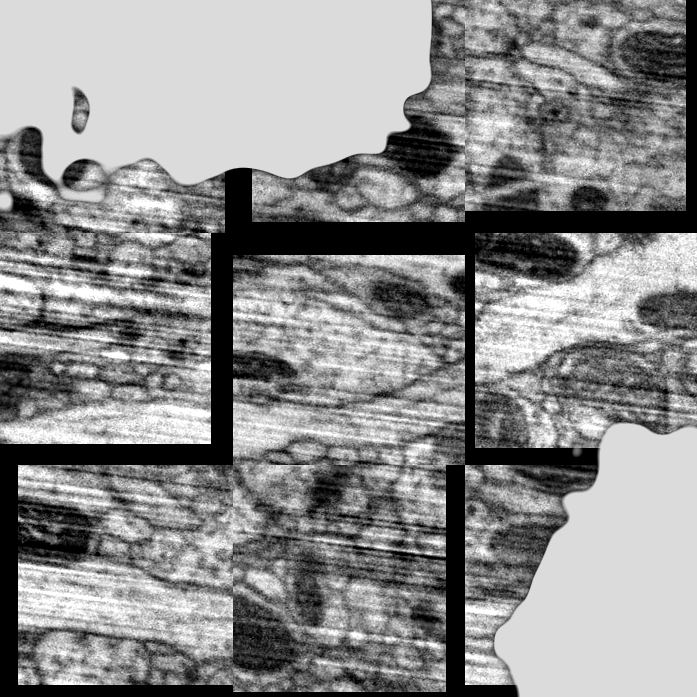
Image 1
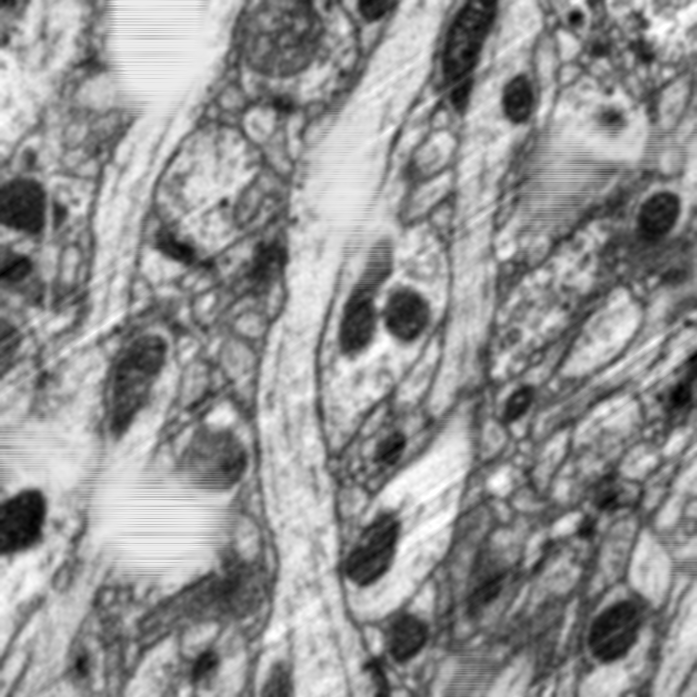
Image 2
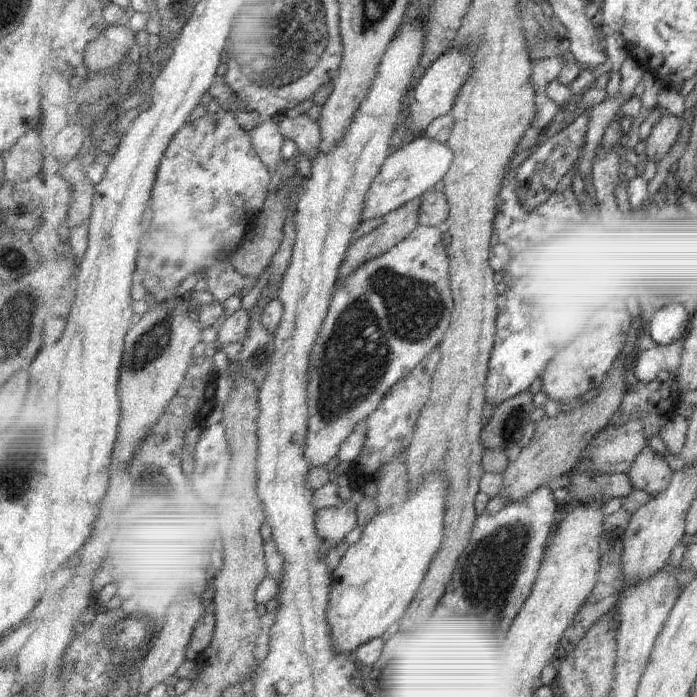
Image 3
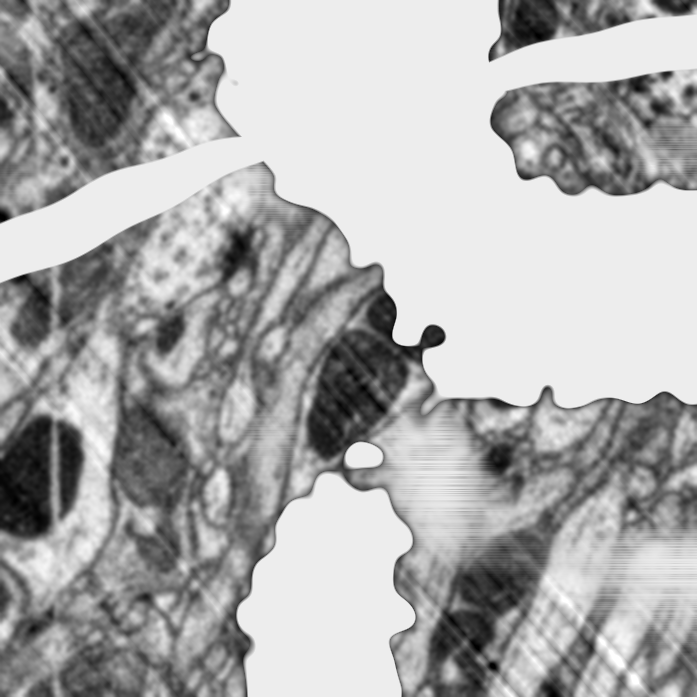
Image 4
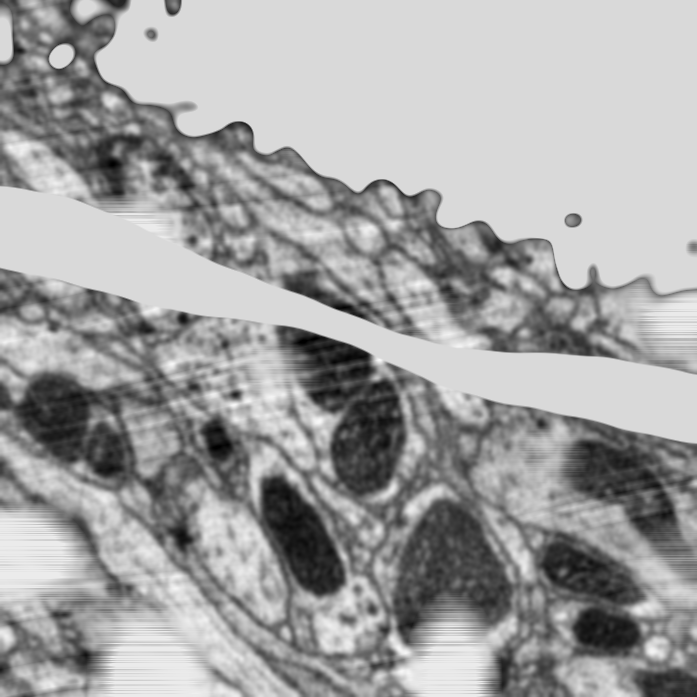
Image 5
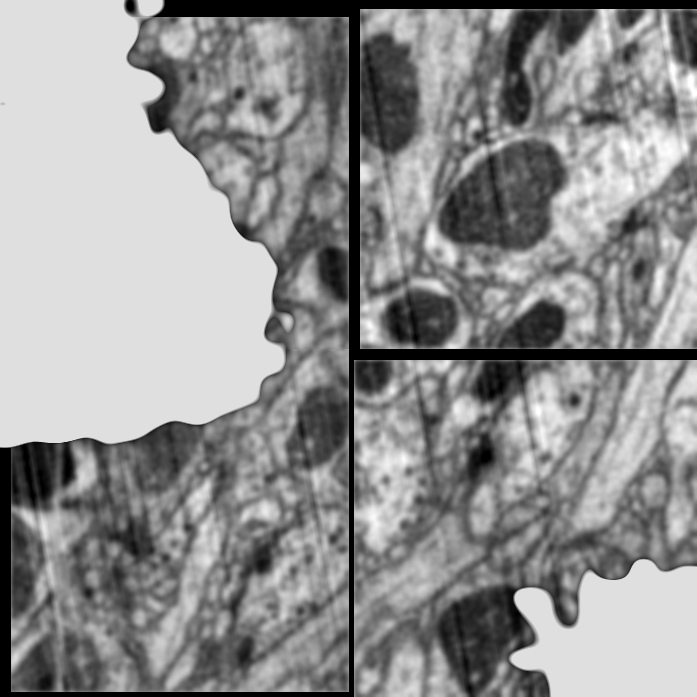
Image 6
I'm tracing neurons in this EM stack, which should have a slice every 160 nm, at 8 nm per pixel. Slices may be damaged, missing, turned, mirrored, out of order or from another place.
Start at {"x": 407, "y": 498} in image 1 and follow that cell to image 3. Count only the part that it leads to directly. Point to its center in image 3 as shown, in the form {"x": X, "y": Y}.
{"x": 211, "y": 186}

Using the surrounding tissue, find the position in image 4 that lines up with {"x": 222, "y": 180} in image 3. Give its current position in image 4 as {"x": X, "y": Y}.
{"x": 227, "y": 195}

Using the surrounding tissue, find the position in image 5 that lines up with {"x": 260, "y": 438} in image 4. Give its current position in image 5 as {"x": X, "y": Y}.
{"x": 309, "y": 222}

